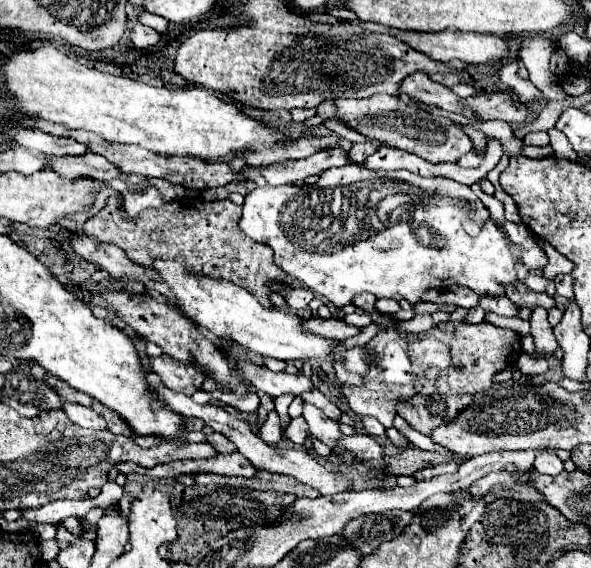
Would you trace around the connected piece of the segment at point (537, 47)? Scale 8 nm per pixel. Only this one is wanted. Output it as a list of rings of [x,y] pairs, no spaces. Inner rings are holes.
[[[542,37],[522,39],[522,43],[520,43],[520,59],[524,61],[524,65],[530,73],[530,81],[542,91],[544,99],[546,101],[564,101],[564,99],[570,101],[574,97],[562,89],[560,81],[548,69],[552,51],[554,51],[554,47]]]

